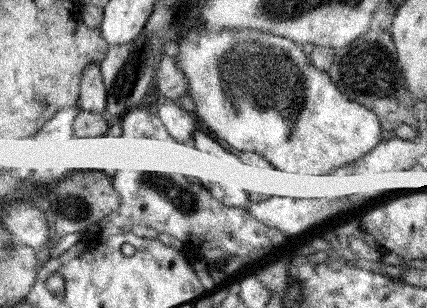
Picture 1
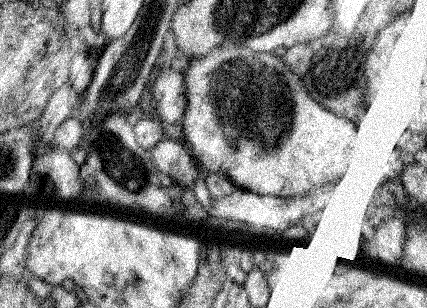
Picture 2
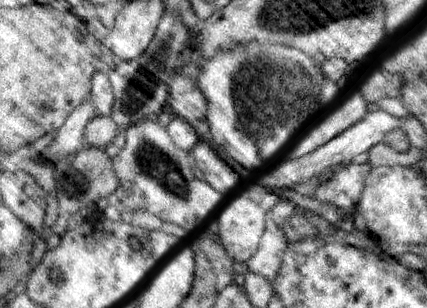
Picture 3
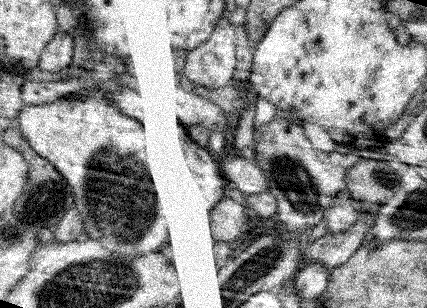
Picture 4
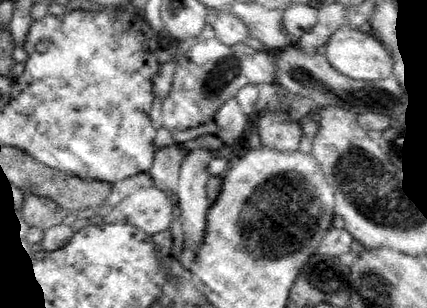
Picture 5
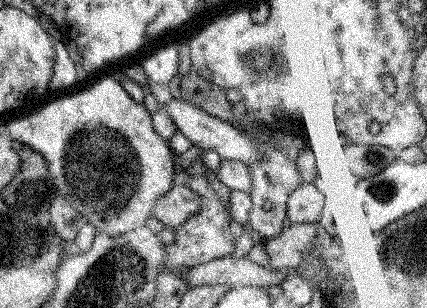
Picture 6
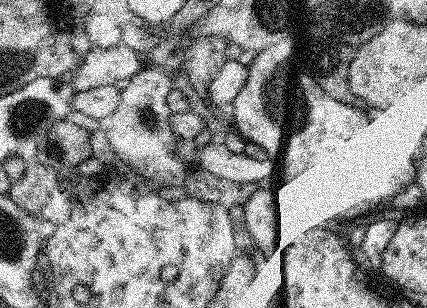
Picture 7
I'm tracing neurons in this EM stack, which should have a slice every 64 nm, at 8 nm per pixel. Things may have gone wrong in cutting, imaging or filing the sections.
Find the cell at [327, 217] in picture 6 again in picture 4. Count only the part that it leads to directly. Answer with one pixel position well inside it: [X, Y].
[419, 209]

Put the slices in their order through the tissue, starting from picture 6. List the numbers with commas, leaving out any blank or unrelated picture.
6, 7, 5, 4, 2, 3, 1

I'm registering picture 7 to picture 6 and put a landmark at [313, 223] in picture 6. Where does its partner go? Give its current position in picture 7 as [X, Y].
[85, 84]

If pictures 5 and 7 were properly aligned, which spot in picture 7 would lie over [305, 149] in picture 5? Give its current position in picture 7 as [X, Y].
[243, 56]

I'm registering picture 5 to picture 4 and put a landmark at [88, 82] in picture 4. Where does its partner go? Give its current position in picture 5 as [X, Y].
[193, 284]

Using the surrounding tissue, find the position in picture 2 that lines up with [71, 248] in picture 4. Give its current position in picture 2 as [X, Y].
[288, 40]

